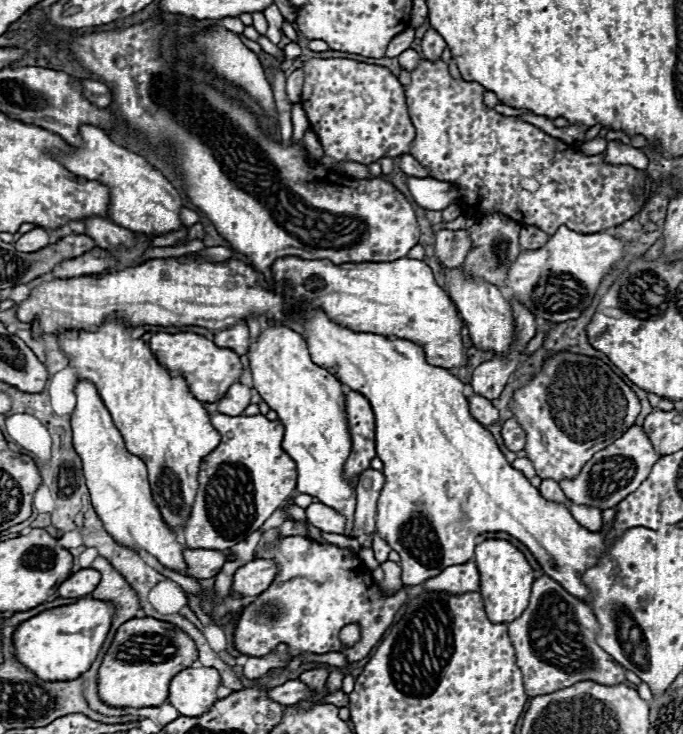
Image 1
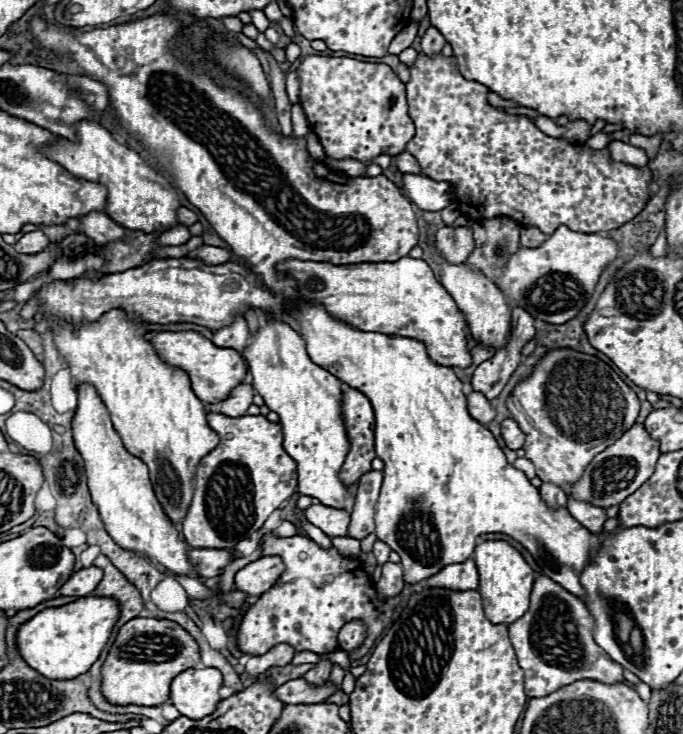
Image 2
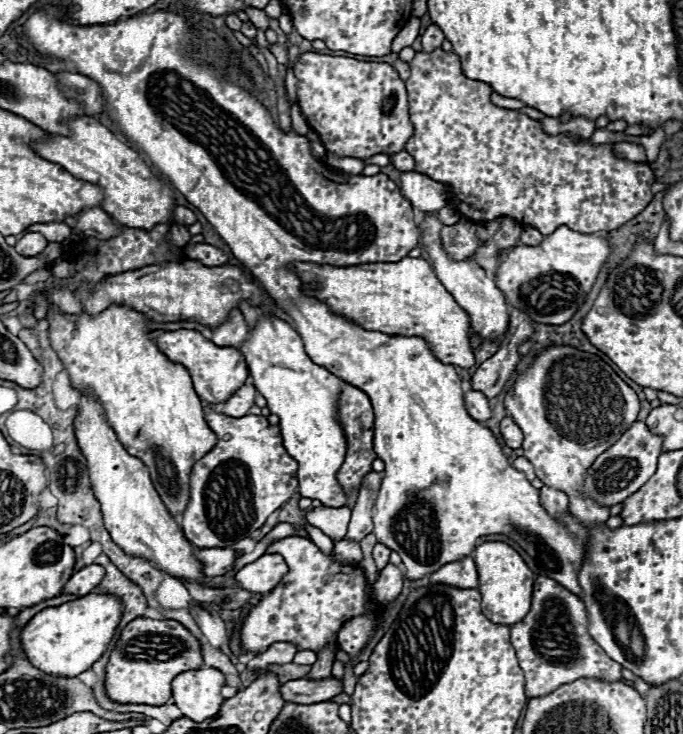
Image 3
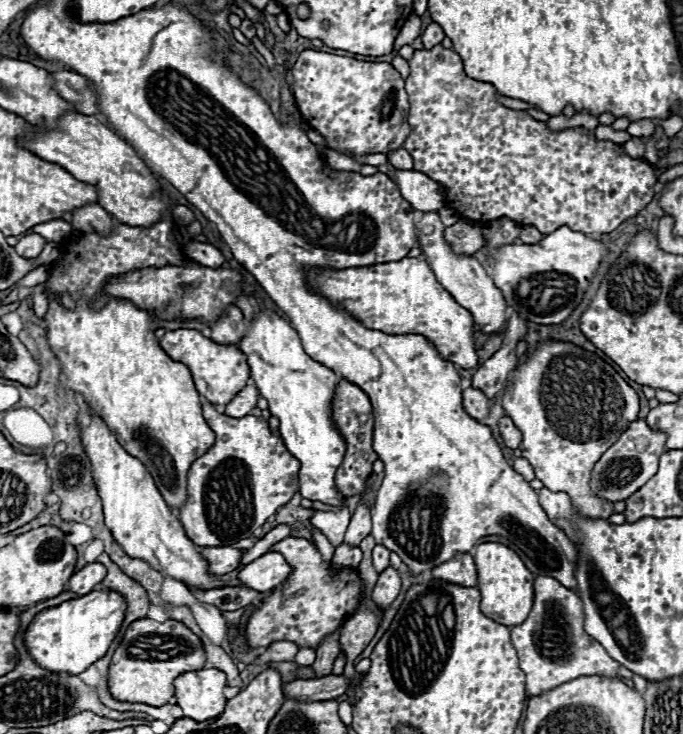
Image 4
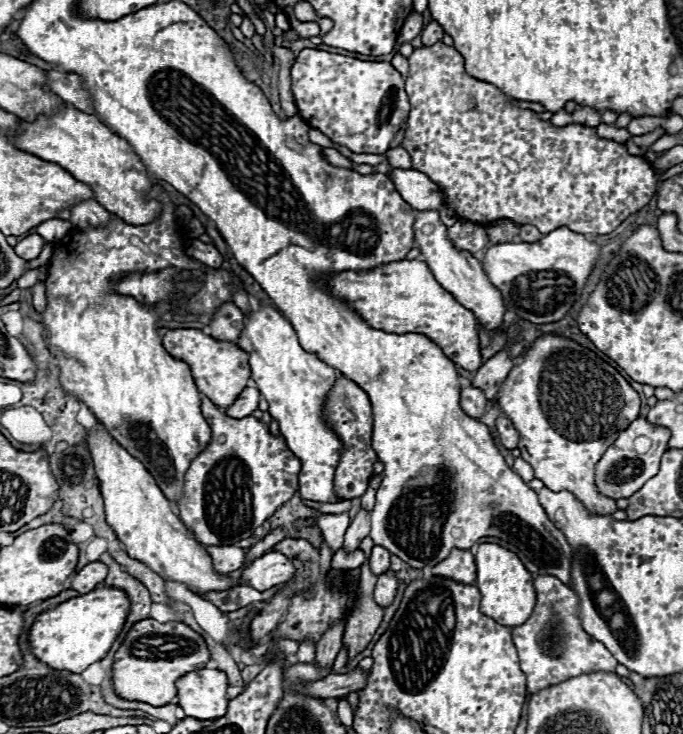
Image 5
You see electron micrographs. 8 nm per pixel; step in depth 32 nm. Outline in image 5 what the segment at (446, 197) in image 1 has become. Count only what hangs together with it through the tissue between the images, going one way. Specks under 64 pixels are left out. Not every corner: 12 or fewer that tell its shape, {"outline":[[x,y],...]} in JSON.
{"outline":[[394,168],[392,182],[416,210],[438,210],[440,188],[418,170]]}

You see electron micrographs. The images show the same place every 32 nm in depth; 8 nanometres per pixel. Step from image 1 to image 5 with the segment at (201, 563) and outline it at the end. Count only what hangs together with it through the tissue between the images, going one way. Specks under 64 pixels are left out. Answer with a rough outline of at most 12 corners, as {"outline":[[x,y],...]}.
{"outline":[[208,546],[220,574],[246,564],[246,548]]}

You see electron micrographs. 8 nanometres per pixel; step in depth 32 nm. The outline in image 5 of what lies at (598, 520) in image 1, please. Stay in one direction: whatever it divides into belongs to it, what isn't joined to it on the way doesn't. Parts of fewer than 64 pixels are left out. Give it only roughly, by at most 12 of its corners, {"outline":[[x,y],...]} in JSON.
{"outline":[[544,334],[498,404],[550,490],[616,512],[594,466],[640,410],[616,368]]}

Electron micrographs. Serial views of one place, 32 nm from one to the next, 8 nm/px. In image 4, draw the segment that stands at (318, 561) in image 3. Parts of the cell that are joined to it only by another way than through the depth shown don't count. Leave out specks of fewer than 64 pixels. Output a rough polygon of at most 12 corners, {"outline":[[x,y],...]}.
{"outline":[[304,538],[272,546],[294,568],[250,616],[250,648],[316,648],[352,616],[360,574]]}

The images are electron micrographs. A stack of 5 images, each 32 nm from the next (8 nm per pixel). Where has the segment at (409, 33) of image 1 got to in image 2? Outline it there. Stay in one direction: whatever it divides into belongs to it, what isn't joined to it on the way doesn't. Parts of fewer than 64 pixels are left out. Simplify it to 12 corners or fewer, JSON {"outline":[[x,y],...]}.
{"outline":[[410,22],[390,44],[390,54],[408,48],[416,34],[418,22]]}

